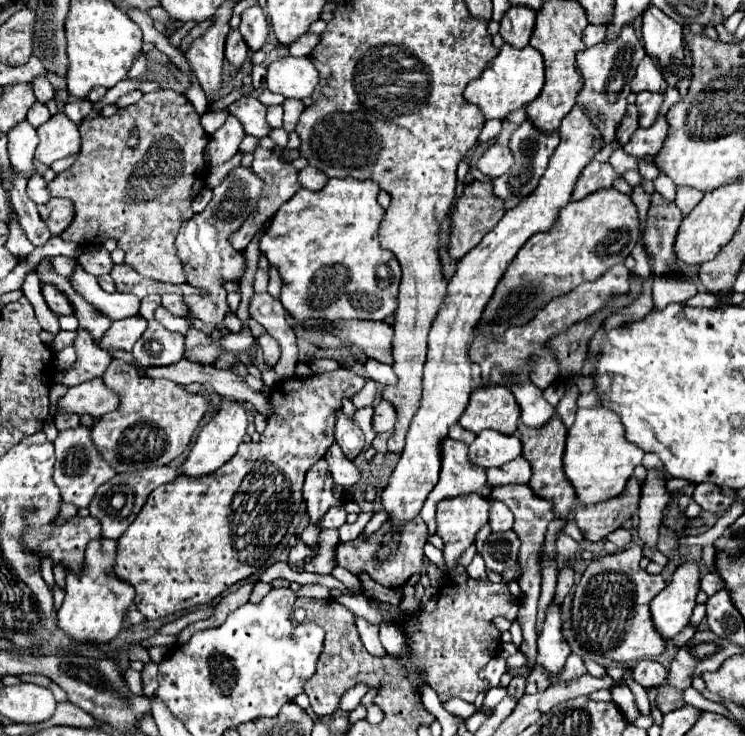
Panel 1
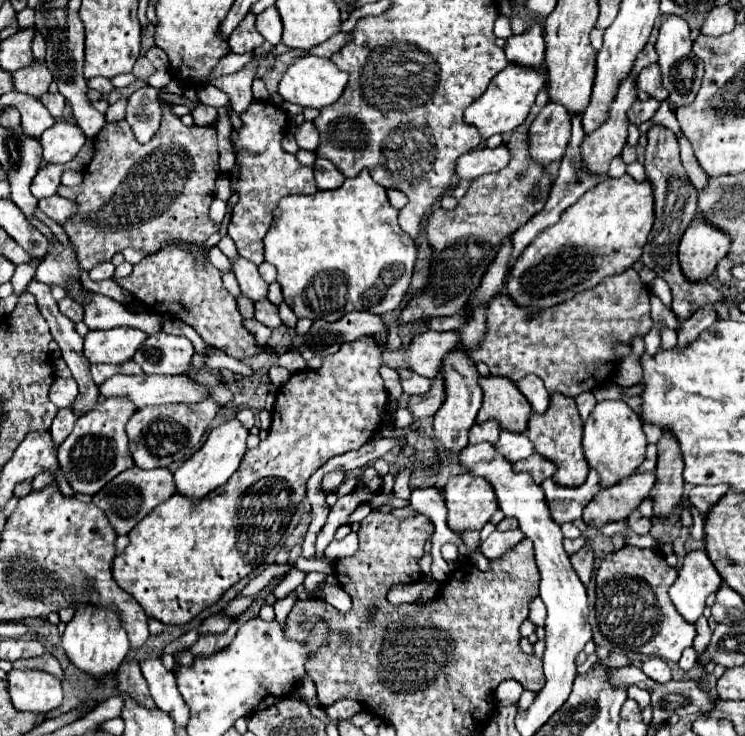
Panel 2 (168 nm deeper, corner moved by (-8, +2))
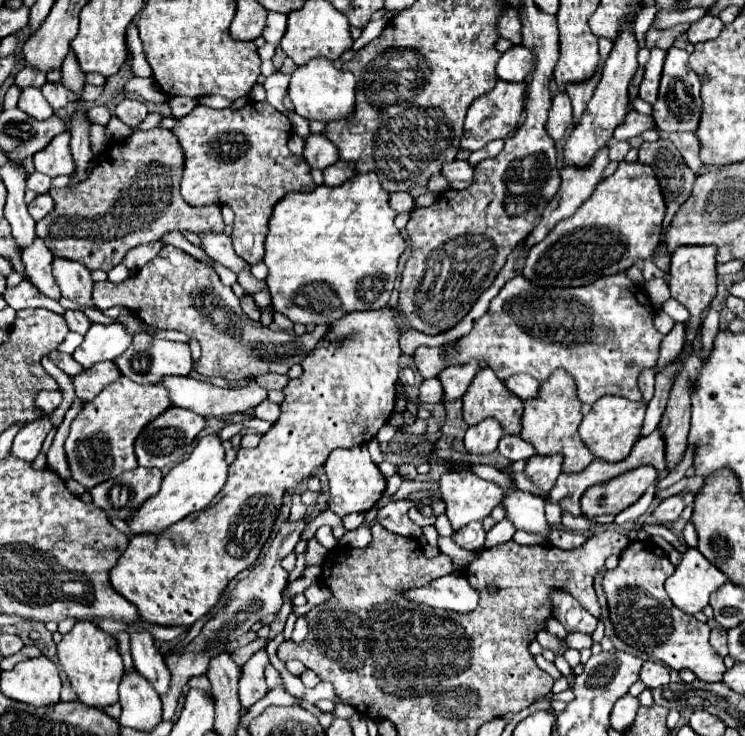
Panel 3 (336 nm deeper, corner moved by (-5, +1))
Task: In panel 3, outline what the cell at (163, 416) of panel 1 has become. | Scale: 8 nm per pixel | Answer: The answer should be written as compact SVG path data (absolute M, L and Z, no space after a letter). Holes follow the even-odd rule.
M179 407L165 409L161 413L161 417L157 415L153 421L149 421L145 425L145 429L139 433L139 437L135 441L135 455L137 455L139 465L163 469L171 463L175 465L175 463L183 461L191 453L191 445L203 427L205 427L205 419L193 411L179 409Z

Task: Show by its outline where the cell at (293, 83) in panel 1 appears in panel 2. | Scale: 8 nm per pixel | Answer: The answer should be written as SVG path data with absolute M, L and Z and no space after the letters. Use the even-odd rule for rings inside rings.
M302 56L298 58L284 74L278 92L286 102L298 104L302 108L318 108L322 110L324 106L334 104L340 94L344 92L348 84L348 72L342 72L336 68L336 64L332 64L330 58L318 58L318 56Z

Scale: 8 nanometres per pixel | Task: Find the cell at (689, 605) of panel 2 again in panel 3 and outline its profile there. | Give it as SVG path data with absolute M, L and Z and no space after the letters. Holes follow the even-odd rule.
M689 547L675 573L665 581L665 591L681 611L695 615L709 603L709 593L717 591L723 583L727 583L727 577L697 549Z

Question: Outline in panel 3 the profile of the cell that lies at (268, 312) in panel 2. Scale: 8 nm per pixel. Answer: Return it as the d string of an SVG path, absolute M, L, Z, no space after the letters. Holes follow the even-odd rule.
M245 269L245 273L239 273L237 279L239 279L239 285L245 289L247 295L255 295L257 291L267 289L267 283L263 279L255 279L249 269Z

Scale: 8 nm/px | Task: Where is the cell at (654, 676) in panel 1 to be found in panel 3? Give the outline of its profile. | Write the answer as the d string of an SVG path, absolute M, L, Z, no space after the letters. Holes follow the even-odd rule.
M645 661L643 667L641 667L641 681L643 681L649 689L663 687L663 685L669 683L669 671L667 671L667 667L661 665L661 663Z

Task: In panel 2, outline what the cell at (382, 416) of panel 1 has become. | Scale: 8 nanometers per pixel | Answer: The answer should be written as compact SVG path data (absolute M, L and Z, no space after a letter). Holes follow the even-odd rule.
M442 374L436 376L436 382L432 384L432 390L424 396L412 396L408 402L408 410L416 416L416 418L424 418L424 416L434 416L440 408L440 404L444 402L444 378Z

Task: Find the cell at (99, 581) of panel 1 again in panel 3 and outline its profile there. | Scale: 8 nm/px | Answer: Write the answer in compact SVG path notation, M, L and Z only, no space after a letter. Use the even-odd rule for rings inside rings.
M77 621L75 627L67 635L63 635L61 643L57 645L57 657L81 703L97 709L117 703L117 689L123 677L123 661L117 649L115 635L105 633L91 621Z

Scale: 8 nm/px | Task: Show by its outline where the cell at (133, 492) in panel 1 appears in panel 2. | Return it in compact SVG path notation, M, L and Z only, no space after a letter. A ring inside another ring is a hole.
M134 466L116 476L110 484L106 484L96 496L92 496L92 502L100 510L104 510L116 534L128 534L144 516L148 516L160 502L168 500L172 494L174 494L174 476L168 468L140 470Z

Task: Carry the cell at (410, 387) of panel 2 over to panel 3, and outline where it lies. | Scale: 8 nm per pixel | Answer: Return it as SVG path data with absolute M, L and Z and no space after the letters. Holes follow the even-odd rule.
M425 379L419 387L419 403L439 403L441 383L437 379Z

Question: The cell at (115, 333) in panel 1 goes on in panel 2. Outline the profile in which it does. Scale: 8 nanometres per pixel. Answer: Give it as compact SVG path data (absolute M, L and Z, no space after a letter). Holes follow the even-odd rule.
M118 326L100 332L90 330L84 338L84 356L90 360L90 364L122 364L134 356L134 352L144 340L146 340L146 332L128 326Z

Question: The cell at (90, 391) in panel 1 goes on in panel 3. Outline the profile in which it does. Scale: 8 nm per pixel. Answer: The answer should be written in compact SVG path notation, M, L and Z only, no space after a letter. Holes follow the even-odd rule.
M187 375L187 377L163 377L159 381L159 385L163 385L167 389L169 401L175 407L183 407L183 409L195 411L201 417L243 413L247 409L257 407L267 397L267 391L263 387L259 387L255 381L251 381L247 387L241 387L241 389L219 389L219 387L207 383L207 381L199 381L199 379L193 379L191 375Z

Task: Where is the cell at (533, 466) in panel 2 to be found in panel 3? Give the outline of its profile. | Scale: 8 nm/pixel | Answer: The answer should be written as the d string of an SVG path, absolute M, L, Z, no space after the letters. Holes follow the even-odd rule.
M533 455L531 459L527 459L523 473L527 475L527 479L531 479L541 491L549 491L553 487L553 481L559 477L561 473L561 465L563 465L563 457L561 455Z

